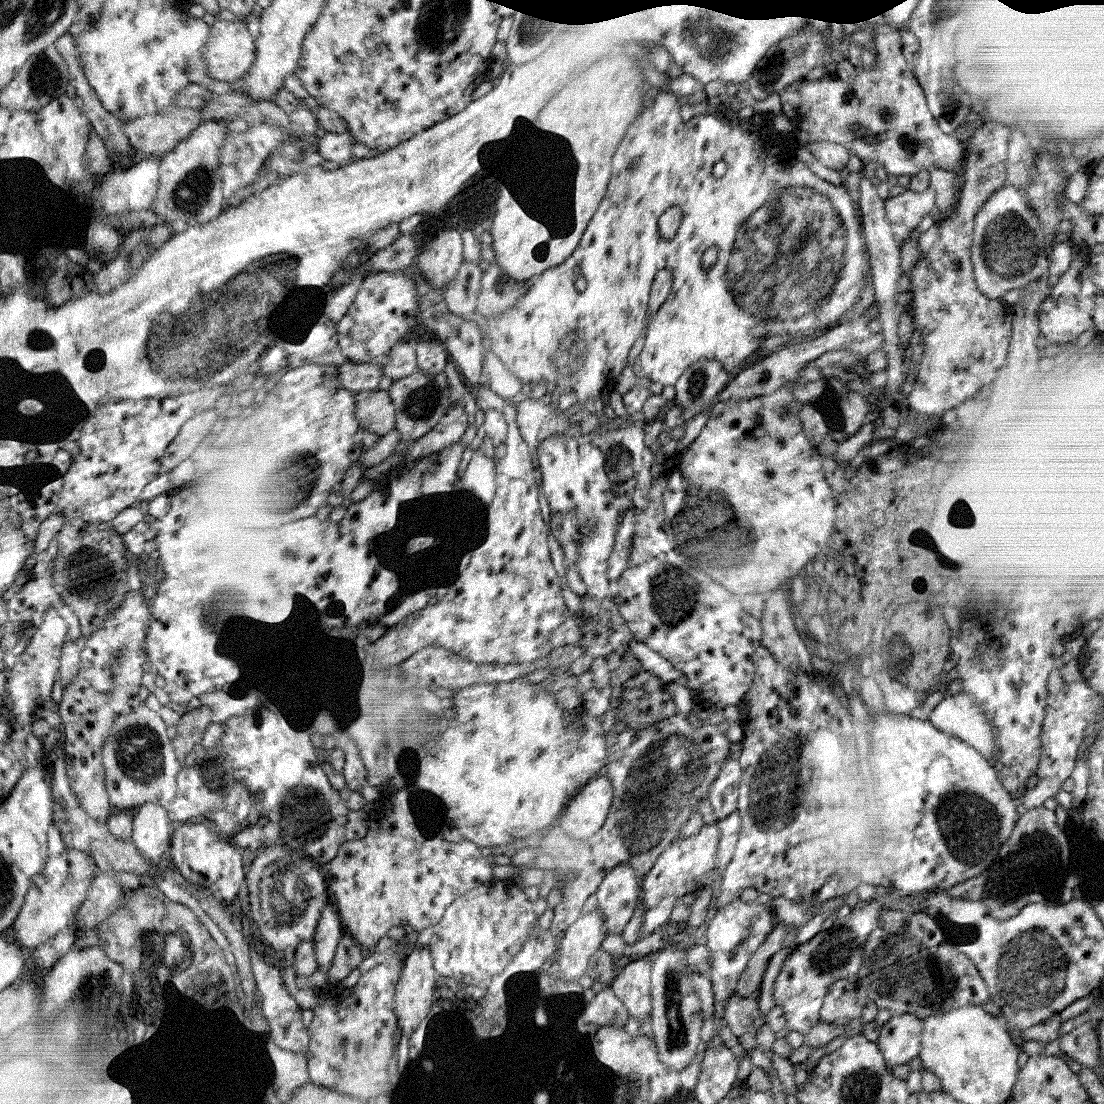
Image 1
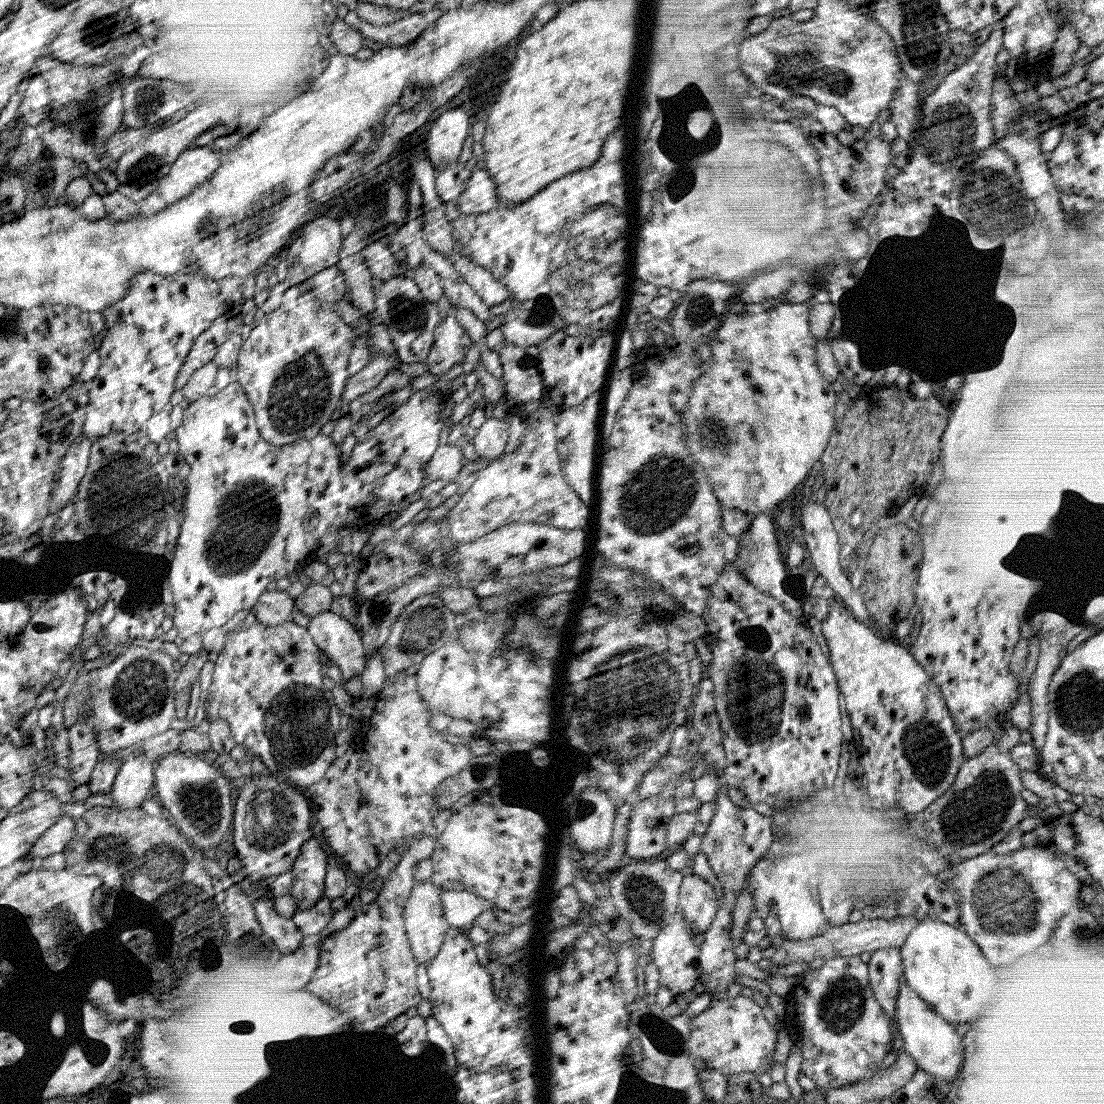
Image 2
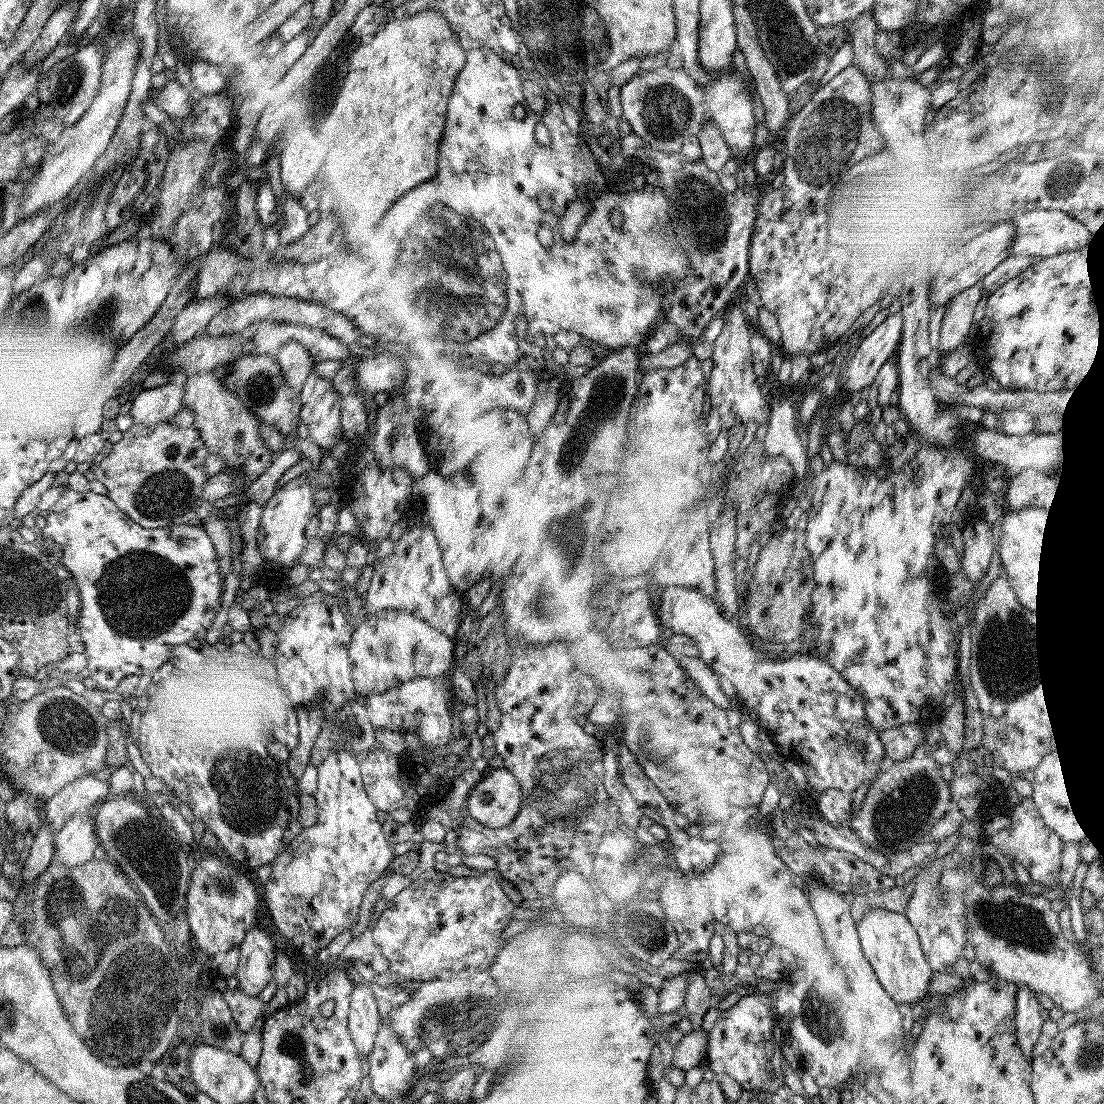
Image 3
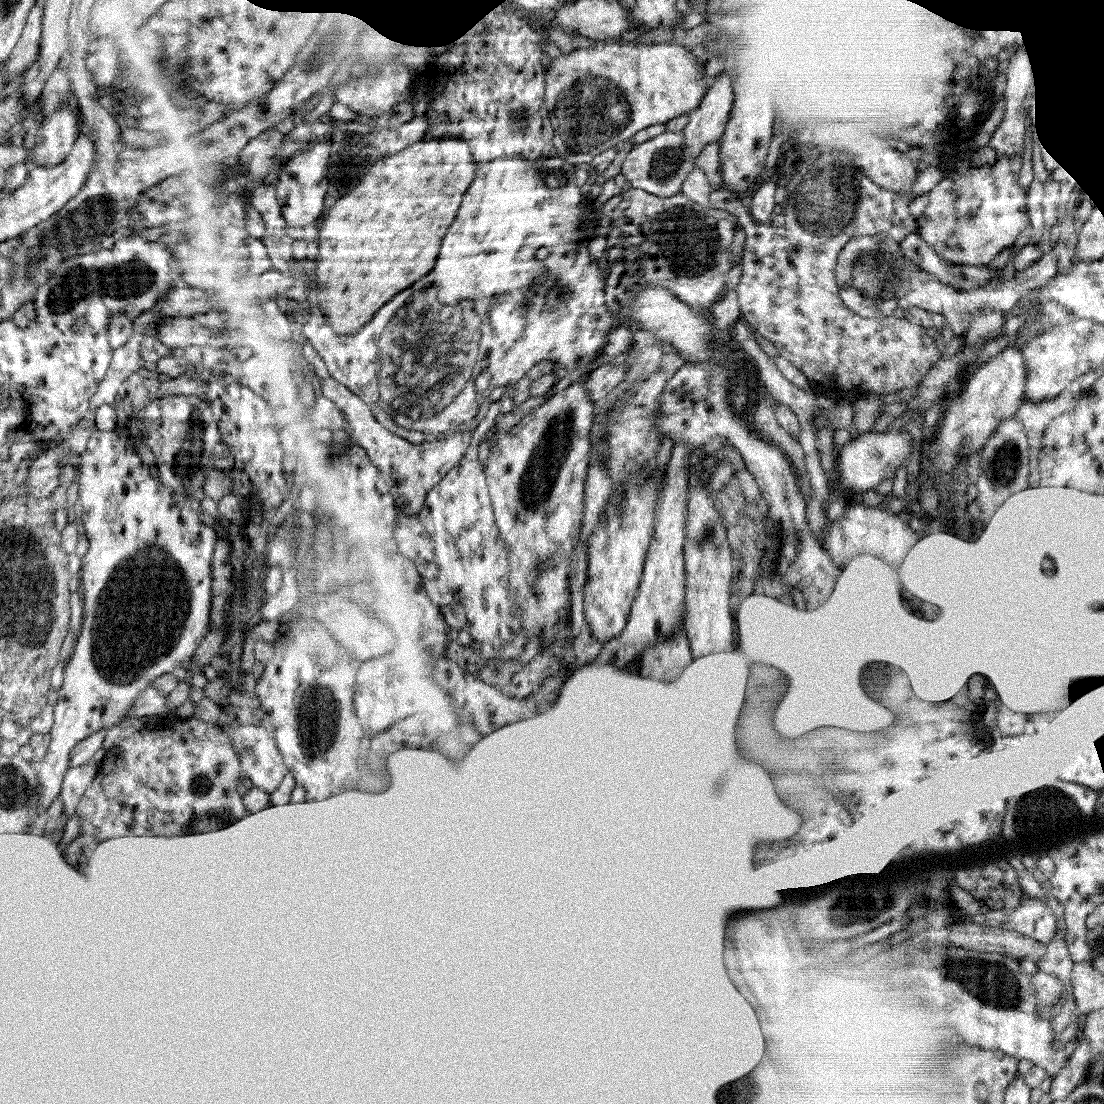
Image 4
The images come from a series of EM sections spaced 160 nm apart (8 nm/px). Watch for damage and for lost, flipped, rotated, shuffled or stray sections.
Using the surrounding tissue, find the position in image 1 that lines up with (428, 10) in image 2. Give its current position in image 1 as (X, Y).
(402, 130)

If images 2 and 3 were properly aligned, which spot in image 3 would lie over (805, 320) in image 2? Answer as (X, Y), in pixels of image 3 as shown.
(709, 369)

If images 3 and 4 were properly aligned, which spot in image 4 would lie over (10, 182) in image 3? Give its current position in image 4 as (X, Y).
(20, 191)

